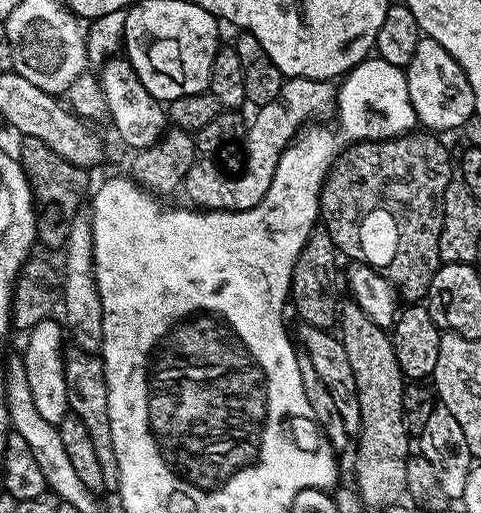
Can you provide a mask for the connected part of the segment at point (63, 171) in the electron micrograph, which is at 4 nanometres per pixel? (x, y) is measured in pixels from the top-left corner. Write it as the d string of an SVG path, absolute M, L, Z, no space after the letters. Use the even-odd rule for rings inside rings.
M22 137L22 153L20 160L22 170L30 181L30 192L34 194L34 208L38 214L38 236L50 249L61 250L69 237L70 226L79 216L78 204L86 193L87 170L80 165L73 165L66 157L56 155L48 143L40 143L40 139Z

